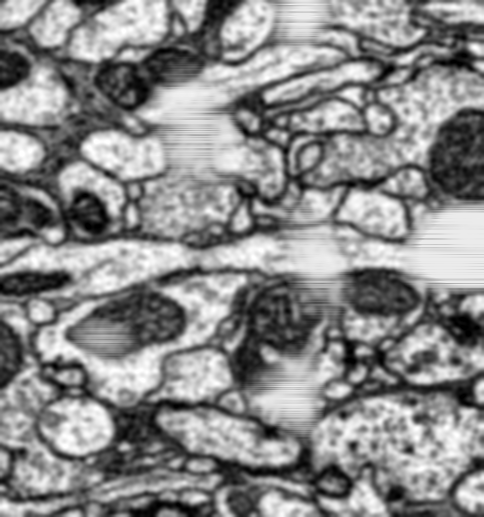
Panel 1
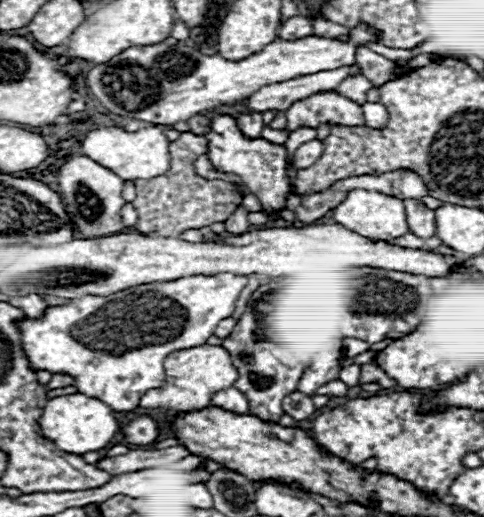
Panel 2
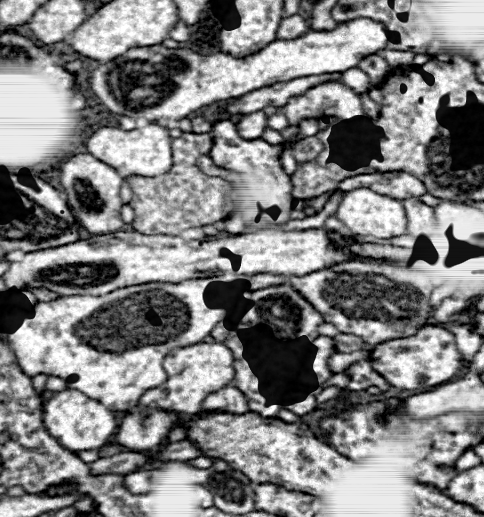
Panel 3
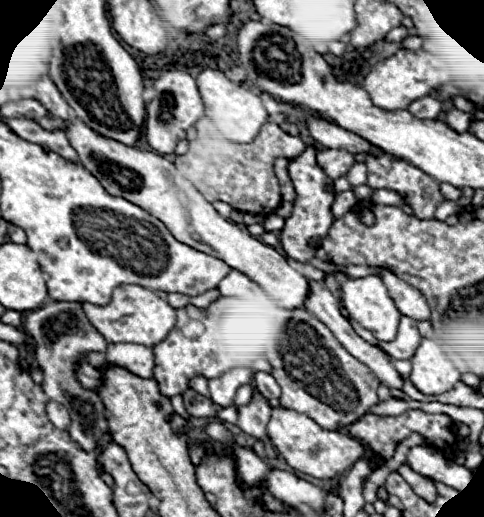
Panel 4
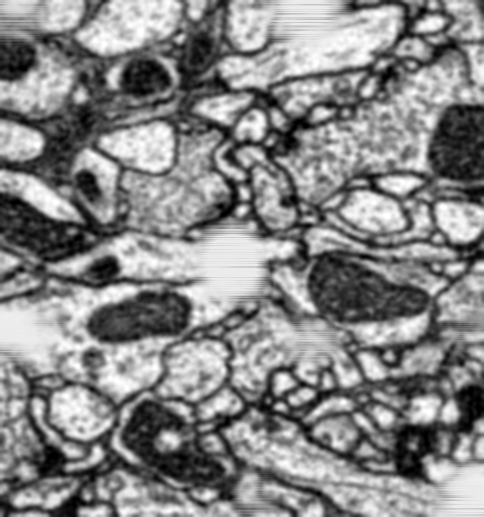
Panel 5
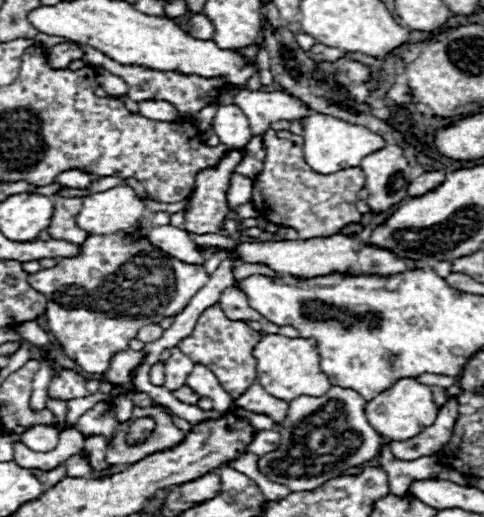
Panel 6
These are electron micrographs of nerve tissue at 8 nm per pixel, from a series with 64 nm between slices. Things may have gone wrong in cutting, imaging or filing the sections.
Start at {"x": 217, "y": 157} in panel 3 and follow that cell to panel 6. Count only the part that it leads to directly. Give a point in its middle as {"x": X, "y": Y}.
{"x": 205, "y": 210}

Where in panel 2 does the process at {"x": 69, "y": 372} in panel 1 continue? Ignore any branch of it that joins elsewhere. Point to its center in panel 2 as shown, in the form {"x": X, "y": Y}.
{"x": 59, "y": 381}

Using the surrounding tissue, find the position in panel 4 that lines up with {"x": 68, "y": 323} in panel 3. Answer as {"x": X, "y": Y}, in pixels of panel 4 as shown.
{"x": 67, "y": 198}

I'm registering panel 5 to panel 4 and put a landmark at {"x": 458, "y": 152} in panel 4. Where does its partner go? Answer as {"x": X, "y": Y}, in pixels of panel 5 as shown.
{"x": 341, "y": 39}

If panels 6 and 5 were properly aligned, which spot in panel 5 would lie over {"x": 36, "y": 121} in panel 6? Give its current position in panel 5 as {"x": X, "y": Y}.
{"x": 447, "y": 121}

